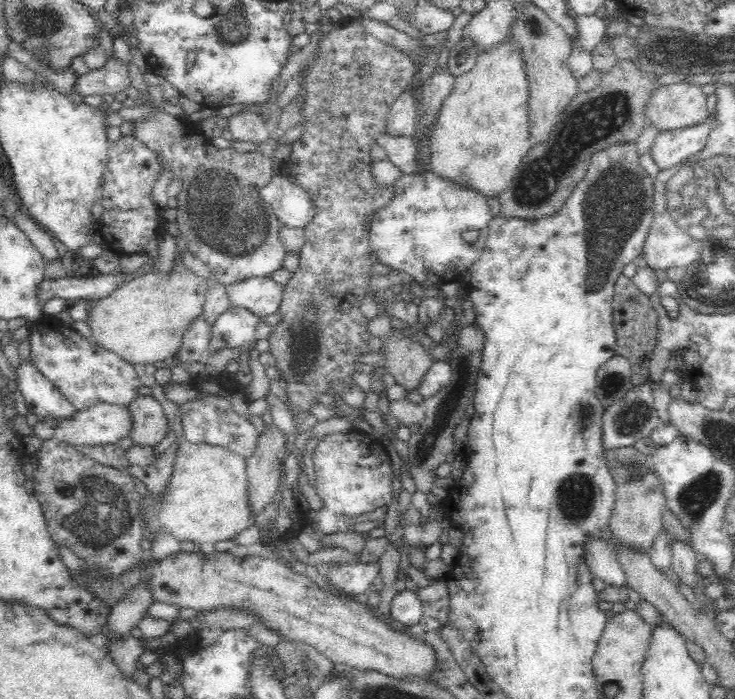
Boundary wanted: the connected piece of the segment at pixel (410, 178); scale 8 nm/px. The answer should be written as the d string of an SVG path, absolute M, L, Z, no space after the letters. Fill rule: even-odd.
M430 170L422 173L421 175L420 173L417 175L414 175L414 173L402 175L395 181L393 187L394 196L390 198L390 201L387 202L386 206L378 209L374 213L371 227L369 229L370 244L372 247L374 247L374 254L378 255L378 259L380 259L380 261L382 261L382 263L385 265L390 266L392 269L404 270L404 272L407 272L410 274L410 276L413 276L415 280L421 284L433 284L433 286L440 286L447 282L457 282L460 280L461 274L464 271L468 271L472 266L472 263L479 259L480 253L485 247L487 236L489 235L489 222L493 216L490 212L490 207L485 196L482 196L482 194L479 194L478 192L474 192L474 190L467 190L467 188L458 188L453 186L453 184L450 182L442 180L442 178L438 178L438 175L434 174L434 172ZM464 230L477 230L479 232L479 236L476 238L476 241L467 242L462 237L462 232L464 232Z

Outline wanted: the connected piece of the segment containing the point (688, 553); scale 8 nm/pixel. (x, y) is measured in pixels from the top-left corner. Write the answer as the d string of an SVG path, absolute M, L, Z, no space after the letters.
M672 536L670 555L672 555L671 568L687 587L696 586L696 583L702 580L702 575L696 571L696 564L699 560L698 554L689 544L680 542Z

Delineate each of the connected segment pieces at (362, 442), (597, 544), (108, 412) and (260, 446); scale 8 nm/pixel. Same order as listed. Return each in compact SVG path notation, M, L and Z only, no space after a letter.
M354 426L348 431L322 437L313 450L312 459L316 476L314 489L324 502L324 508L310 510L307 525L320 530L320 534L344 532L350 528L354 516L372 512L394 500L391 483L396 460L390 446L369 429Z
M600 538L586 542L585 561L590 572L596 578L601 578L607 585L620 587L625 585L627 578L611 543Z
M102 402L77 411L70 420L53 424L53 436L74 446L114 444L129 436L133 426L129 406Z
M276 425L266 428L258 435L254 454L247 459L246 473L249 477L249 498L252 503L253 516L264 510L273 501L275 492L280 488L280 466L286 458L286 439Z

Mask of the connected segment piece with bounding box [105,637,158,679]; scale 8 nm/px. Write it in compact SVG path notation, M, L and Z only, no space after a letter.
M136 638L108 639L105 644L109 648L109 654L118 665L122 677L133 678L136 672L136 660L145 651L158 651L158 649L144 650L143 643Z

